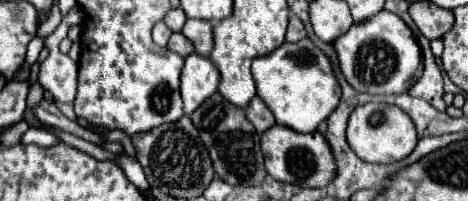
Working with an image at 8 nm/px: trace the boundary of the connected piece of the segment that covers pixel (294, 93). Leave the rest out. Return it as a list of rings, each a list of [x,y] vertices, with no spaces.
[[[304,38],[304,40],[294,42],[294,44],[284,42],[272,54],[262,56],[262,58],[254,58],[252,74],[254,74],[254,82],[256,82],[256,92],[266,102],[266,106],[272,110],[272,114],[276,118],[276,124],[288,126],[296,132],[314,132],[318,128],[318,124],[322,120],[326,120],[336,110],[336,106],[340,102],[340,96],[342,96],[340,84],[338,84],[336,74],[332,70],[332,62],[310,38]]]

